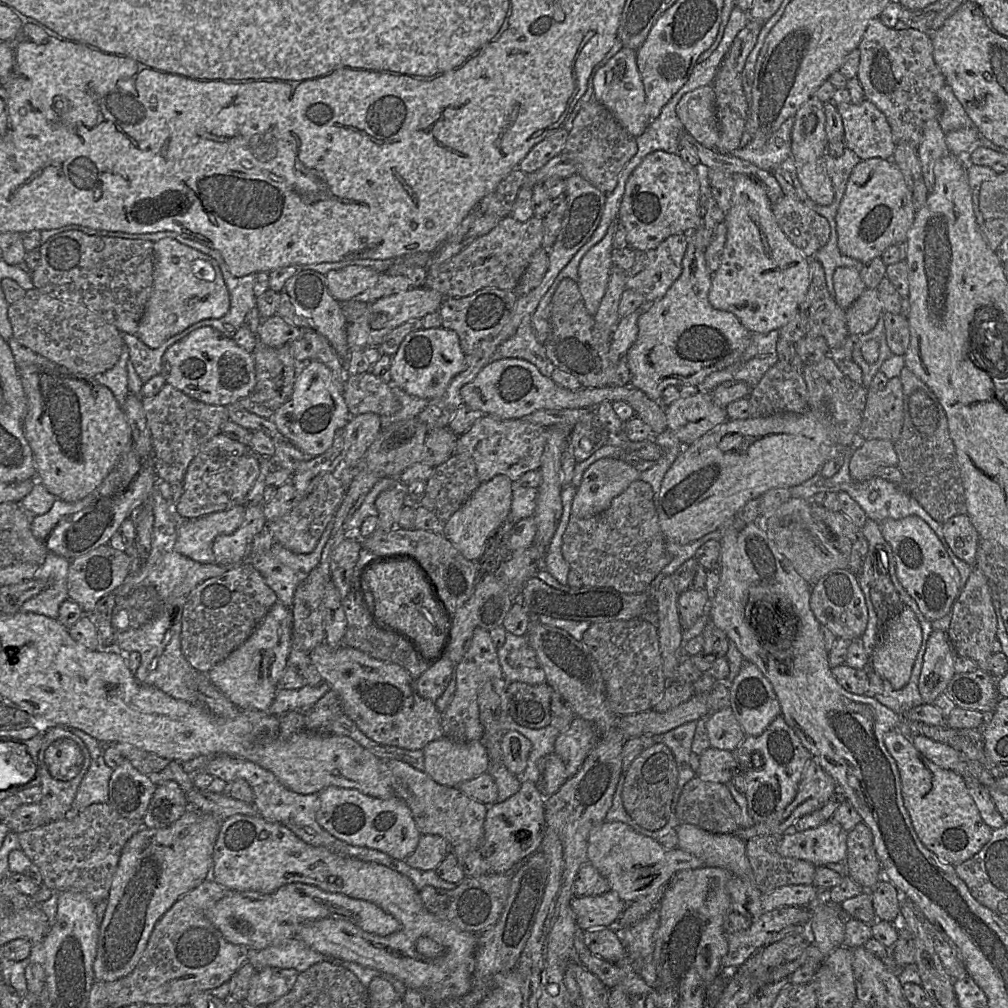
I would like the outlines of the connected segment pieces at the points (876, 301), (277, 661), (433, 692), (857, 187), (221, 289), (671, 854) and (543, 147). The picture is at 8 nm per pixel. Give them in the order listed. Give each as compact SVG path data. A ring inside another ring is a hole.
M866 288L854 303L845 310L850 335L870 332L884 313L877 289Z
M276 602L247 640L207 673L212 684L240 710L268 712L278 691L278 682L288 665L292 624L291 608Z
M446 655L443 659L428 666L428 668L415 680L418 694L432 702L436 701L446 690L456 664Z
M861 160L849 176L836 214L838 248L843 255L865 264L880 257L889 246L906 242L915 213L912 190L893 160Z
M164 238L154 243L153 288L135 335L151 349L205 319L219 319L230 308L230 296L217 262L208 255Z
M603 821L596 825L589 834L587 858L588 863L607 879L610 891L615 892L626 904L666 886L680 871L704 866L694 855L679 847L665 849L658 841L636 832L623 822Z
M563 127L557 129L533 146L525 158L519 163L518 168L526 174L540 169L549 160L561 153L568 135L569 132Z

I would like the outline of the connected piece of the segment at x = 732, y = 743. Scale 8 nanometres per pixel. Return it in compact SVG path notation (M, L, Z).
M730 707L711 712L705 726L710 746L719 750L734 752L746 736Z

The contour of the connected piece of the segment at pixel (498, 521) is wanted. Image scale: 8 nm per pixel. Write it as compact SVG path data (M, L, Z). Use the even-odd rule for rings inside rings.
M495 475L483 482L470 498L444 525L444 536L464 558L477 562L482 556L488 538L506 520L512 505L512 481L505 475Z

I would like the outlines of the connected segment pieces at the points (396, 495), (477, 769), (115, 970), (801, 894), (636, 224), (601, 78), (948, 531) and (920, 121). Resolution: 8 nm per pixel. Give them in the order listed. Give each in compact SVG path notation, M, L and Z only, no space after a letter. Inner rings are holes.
M398 482L388 490L382 491L375 500L378 526L370 535L373 540L381 540L388 532L397 527L406 485Z
M447 737L423 748L424 772L436 783L457 787L487 773L490 759L482 741L459 742Z
M189 808L173 824L162 829L143 828L122 849L99 926L97 954L93 963L96 981L113 982L130 974L137 966L151 933L174 903L211 876L214 845L224 819Z
M786 885L772 892L762 893L761 905L764 912L783 906L808 907L820 898L815 885Z
M654 151L644 157L633 170L625 184L618 212L618 221L626 229L627 247L635 251L646 251L656 248L671 235L683 234L696 229L701 222L700 184L702 170L692 167L677 154L665 151Z
M622 47L596 71L593 78L593 96L635 138L645 131L651 121L646 106L644 85L637 67L636 51L631 48Z
M967 514L956 515L947 520L942 526L945 540L956 557L974 567L980 536L970 517Z
M874 18L866 28L858 50L857 78L865 98L885 115L895 144L909 143L918 148L926 122L937 119L940 114L937 93L946 84L934 61L931 38L913 28L889 28L879 18Z

